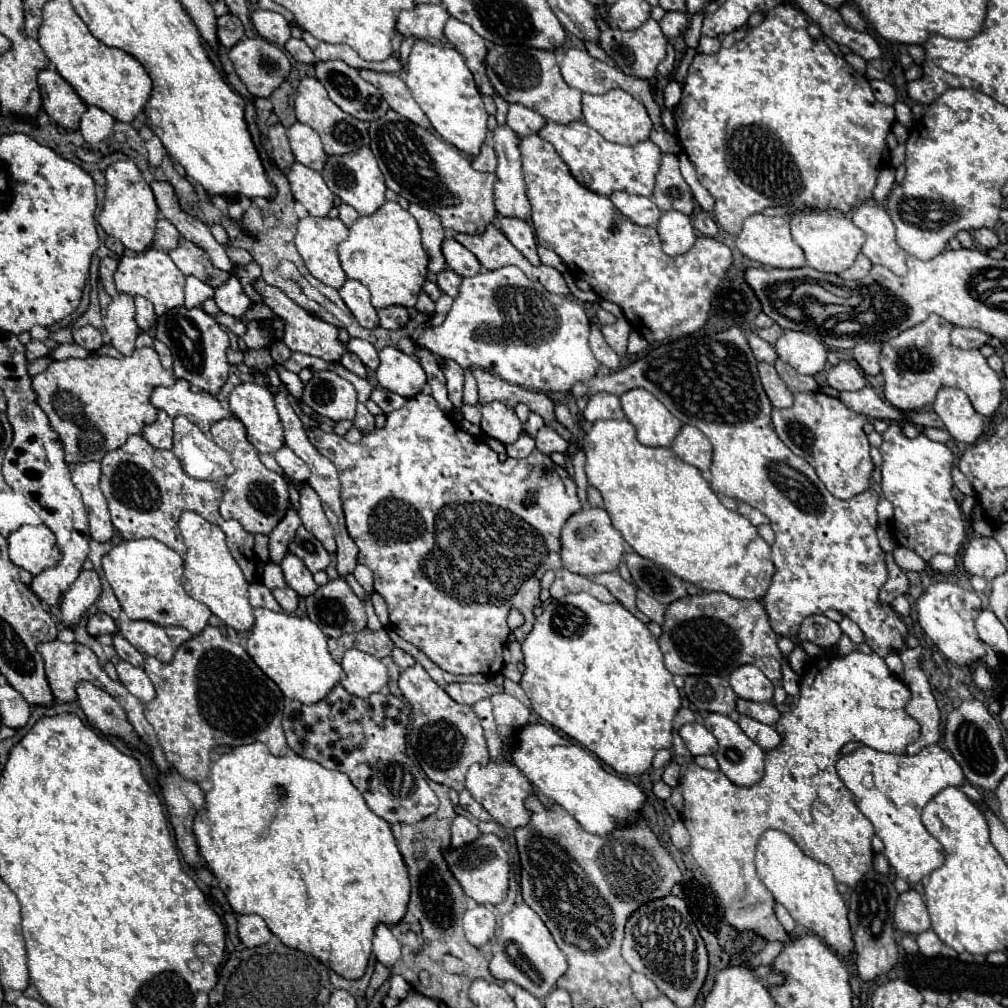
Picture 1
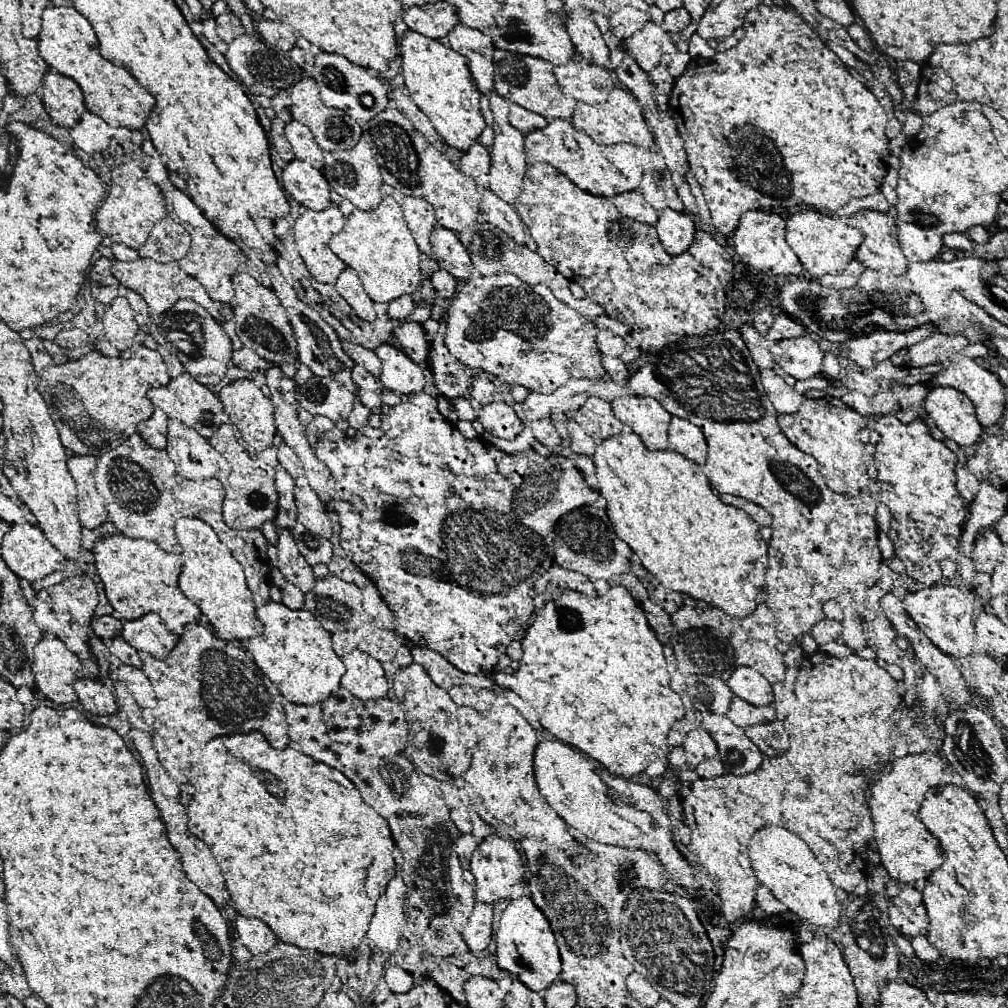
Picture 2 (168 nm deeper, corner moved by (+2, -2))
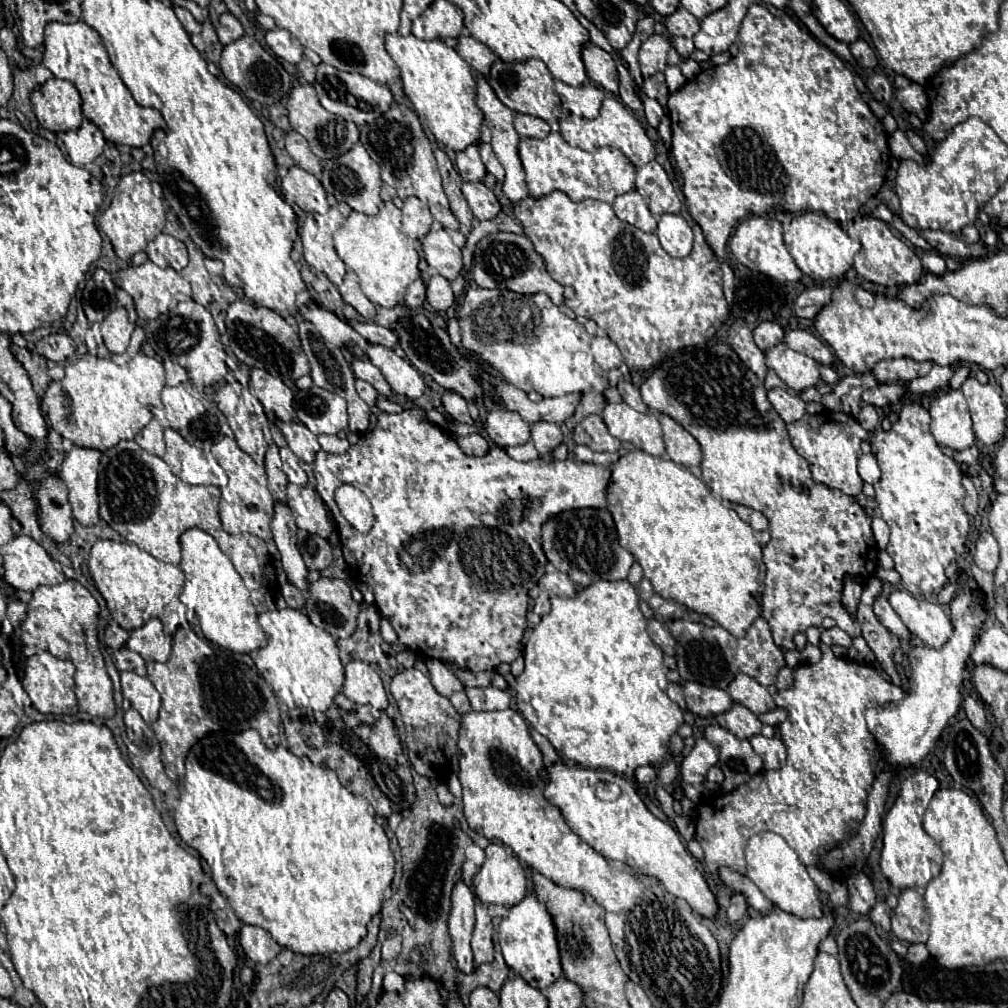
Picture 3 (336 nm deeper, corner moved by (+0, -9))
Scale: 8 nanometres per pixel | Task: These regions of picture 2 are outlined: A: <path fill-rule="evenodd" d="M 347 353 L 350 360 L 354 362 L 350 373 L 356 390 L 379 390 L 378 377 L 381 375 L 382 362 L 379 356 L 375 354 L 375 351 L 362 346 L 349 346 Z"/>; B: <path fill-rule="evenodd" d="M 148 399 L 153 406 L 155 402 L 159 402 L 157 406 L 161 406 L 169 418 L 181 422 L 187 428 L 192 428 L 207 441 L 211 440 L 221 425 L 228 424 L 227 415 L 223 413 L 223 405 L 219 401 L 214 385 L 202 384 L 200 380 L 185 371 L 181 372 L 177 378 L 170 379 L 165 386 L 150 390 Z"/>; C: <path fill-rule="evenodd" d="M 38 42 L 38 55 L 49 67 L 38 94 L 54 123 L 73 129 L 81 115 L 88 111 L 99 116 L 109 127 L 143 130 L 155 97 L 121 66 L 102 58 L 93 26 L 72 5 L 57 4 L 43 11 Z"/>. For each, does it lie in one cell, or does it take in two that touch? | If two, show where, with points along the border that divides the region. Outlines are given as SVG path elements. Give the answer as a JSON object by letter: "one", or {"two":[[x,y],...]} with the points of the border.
{"A":{"two":[[354,365],[360,365],[377,378]]},"B":"one","C":{"two":[[49,68],[67,75],[77,84],[83,92],[86,110]]}}

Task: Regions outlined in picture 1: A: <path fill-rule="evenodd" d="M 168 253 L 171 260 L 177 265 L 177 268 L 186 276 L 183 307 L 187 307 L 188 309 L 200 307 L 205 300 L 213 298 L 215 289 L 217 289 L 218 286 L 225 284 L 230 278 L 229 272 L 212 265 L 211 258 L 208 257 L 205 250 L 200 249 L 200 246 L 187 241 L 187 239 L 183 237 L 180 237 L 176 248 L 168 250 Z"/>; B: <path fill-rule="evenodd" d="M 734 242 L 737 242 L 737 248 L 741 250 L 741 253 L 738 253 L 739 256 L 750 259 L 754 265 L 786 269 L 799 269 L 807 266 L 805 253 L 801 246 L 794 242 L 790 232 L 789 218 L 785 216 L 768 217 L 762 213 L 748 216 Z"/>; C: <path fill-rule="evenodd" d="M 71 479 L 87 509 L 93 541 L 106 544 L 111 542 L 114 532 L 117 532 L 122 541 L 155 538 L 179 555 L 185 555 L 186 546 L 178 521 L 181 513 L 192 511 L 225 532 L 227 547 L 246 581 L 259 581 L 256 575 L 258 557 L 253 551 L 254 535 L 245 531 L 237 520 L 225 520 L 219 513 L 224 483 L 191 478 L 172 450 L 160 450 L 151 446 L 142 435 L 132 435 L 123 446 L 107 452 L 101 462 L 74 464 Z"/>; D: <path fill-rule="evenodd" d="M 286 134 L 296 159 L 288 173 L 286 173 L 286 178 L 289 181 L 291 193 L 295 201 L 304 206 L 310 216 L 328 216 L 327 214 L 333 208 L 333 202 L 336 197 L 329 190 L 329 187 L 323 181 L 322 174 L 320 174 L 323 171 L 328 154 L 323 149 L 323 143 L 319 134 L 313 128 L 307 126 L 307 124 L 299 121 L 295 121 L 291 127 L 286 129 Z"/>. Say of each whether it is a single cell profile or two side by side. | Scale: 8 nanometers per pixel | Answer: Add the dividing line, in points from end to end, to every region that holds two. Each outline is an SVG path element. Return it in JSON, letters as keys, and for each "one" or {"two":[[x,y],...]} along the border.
{"A":{"two":[[186,277],[188,275],[197,277],[214,289]]},"B":"one","C":{"two":[[100,462],[99,486],[106,500],[107,509],[115,531]]},"D":{"two":[[296,161],[315,169],[319,173]]}}

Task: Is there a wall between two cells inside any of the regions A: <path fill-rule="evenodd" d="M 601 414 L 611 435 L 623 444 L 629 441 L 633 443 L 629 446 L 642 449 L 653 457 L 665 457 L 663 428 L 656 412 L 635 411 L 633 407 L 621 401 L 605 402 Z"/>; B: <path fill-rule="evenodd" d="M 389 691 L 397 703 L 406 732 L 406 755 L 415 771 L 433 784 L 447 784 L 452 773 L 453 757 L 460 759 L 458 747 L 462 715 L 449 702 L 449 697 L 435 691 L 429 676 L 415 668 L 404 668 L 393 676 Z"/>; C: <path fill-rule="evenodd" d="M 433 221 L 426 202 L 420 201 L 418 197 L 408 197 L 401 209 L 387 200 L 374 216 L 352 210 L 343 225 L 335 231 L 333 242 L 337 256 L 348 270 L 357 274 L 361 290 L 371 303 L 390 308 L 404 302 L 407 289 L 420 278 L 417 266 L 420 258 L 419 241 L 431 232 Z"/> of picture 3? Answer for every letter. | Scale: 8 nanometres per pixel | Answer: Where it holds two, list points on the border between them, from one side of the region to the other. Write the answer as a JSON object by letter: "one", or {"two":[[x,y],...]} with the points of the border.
{"A":"one","B":"one","C":{"two":[[400,209],[400,228],[418,241]]}}

